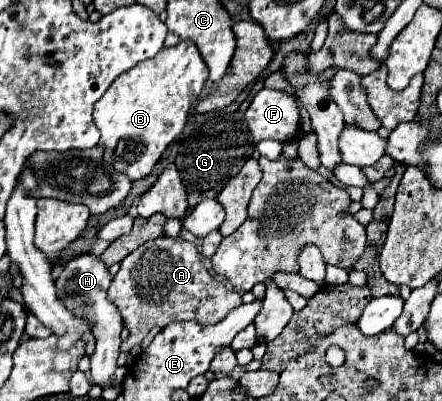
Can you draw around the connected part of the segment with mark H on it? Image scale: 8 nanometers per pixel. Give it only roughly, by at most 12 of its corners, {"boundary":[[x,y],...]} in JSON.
{"boundary":[[100,257],[70,259],[56,279],[72,315],[94,321],[90,375],[108,385],[122,317]]}

